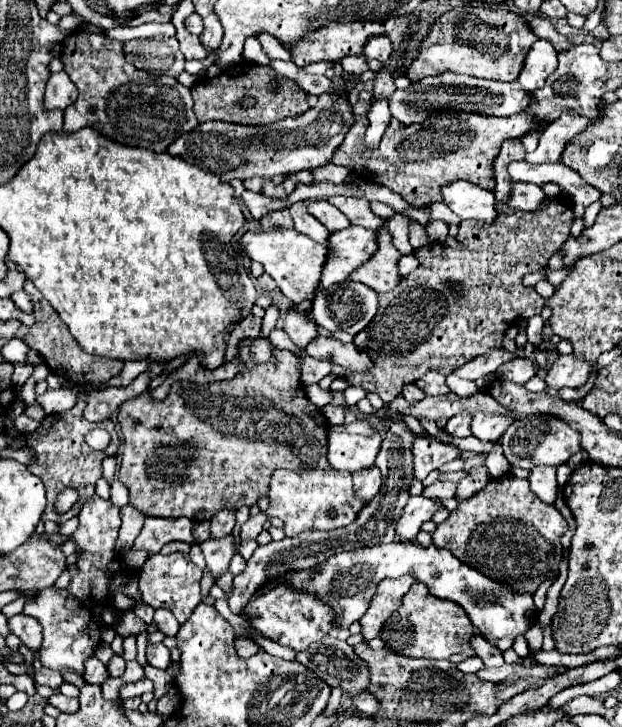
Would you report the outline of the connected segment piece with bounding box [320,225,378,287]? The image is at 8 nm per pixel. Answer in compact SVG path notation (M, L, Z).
M350 225L342 233L332 233L330 245L334 245L334 253L328 255L320 287L346 281L352 271L362 267L376 253L376 229Z

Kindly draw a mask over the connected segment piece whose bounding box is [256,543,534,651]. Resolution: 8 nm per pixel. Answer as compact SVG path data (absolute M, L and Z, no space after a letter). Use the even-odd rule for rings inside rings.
M388 543L388 545L374 545L374 547L346 551L330 557L328 561L316 565L314 569L288 573L280 579L274 579L256 595L288 579L292 585L298 585L308 593L316 593L322 601L332 605L332 609L338 613L338 619L336 619L338 627L350 627L366 613L378 583L386 577L402 577L402 575L412 575L416 581L424 583L428 591L438 599L456 601L466 611L472 625L478 627L480 635L500 651L510 649L514 639L518 635L524 635L532 627L532 619L528 619L526 615L530 609L534 609L532 593L516 593L510 587L458 561L450 551L438 549L434 545L422 547L418 543Z

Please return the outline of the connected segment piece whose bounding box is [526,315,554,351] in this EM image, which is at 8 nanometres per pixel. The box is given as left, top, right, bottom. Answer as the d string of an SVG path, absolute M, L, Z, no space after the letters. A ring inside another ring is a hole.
M534 315L528 319L528 329L526 329L526 333L528 333L528 341L530 341L532 345L536 345L536 347L548 347L548 349L554 351L554 345L552 345L552 343L544 343L542 337L540 337L543 327L544 321L540 315Z

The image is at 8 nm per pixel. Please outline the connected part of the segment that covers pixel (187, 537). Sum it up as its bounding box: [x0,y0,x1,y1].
[134,517,192,553]

